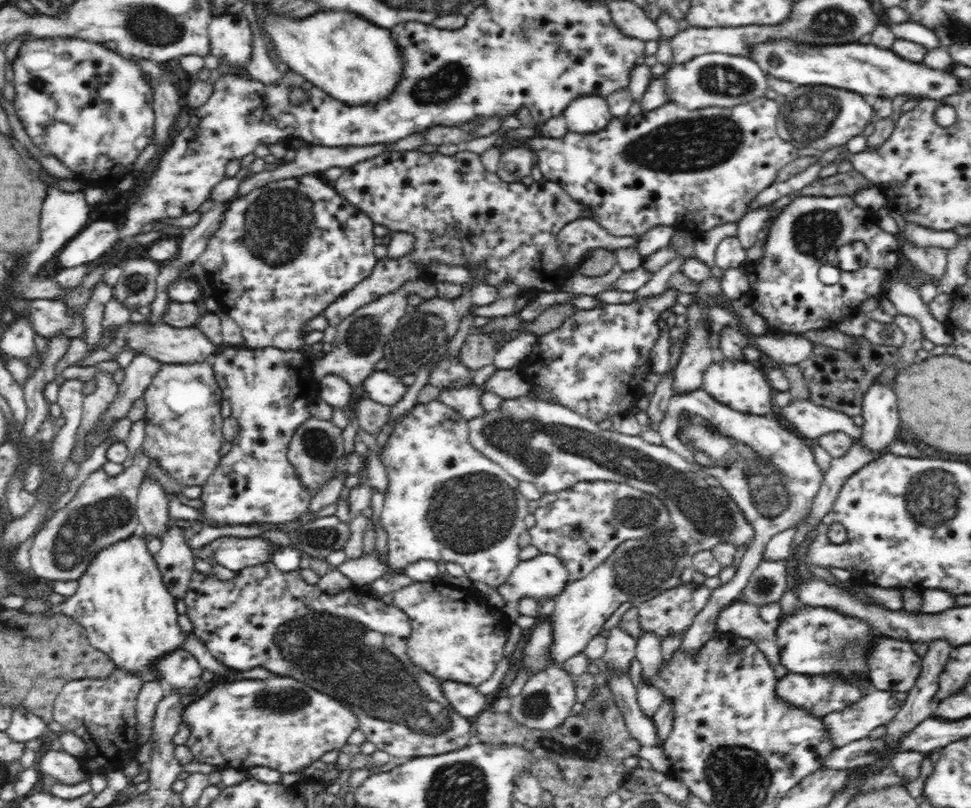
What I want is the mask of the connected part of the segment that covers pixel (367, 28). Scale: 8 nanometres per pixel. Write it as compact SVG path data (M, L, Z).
M265 6L262 29L271 38L275 51L282 61L290 67L290 71L302 75L314 86L321 88L328 96L347 104L376 104L390 96L400 82L400 74L405 68L405 61L396 43L392 40L390 29L380 28L370 21L342 10L317 11L306 18L288 18L281 14L271 14Z

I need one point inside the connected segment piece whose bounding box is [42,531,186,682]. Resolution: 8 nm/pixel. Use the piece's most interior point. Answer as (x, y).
(121, 601)

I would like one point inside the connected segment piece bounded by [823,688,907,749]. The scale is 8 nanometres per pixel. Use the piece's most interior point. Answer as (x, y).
(878, 707)

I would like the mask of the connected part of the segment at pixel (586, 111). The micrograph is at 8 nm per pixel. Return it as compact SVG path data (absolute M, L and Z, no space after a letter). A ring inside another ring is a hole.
M600 94L576 96L562 114L570 132L590 134L598 132L610 122L610 112L606 97Z

